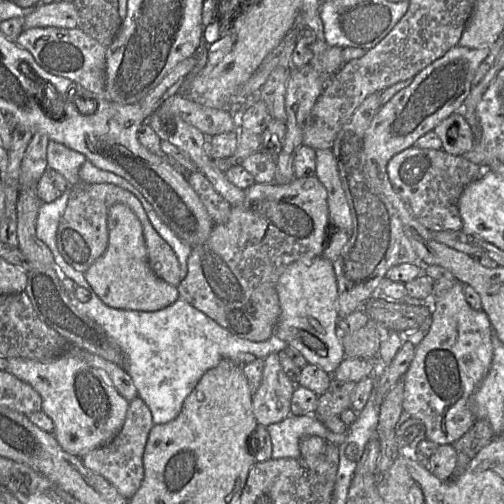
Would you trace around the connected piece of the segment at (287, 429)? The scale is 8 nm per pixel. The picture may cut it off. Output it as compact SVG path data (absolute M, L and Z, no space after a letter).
M314 414L295 416L270 424L267 430L272 440L272 458L300 458L299 442L306 436L318 436L327 442L340 446L347 433L337 434L331 431Z

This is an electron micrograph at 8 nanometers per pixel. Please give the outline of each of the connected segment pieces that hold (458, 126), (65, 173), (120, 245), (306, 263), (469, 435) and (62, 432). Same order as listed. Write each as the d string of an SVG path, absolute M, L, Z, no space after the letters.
M454 112L433 129L442 143L441 149L452 155L463 155L474 145L471 126L460 112Z
M49 140L46 148L47 167L60 173L67 181L68 188L77 185L78 172L86 157L63 144Z
M116 203L108 210L107 227L108 246L106 251L84 273L85 279L92 291L97 294L104 304L115 309L153 312L173 304L179 298L177 286L165 282L156 276L151 269L148 262L142 225L137 216L128 206Z
M323 255L298 260L286 267L277 282L281 314L275 335L298 350L308 363L332 375L345 358L338 330L338 288L332 262Z
M476 420L473 426L453 443L457 453L457 465L449 480L460 477L479 451L490 444L495 436L488 421Z
M66 352L49 361L38 361L11 357L7 359L6 371L30 384L41 396L41 411L50 417L54 424L53 434L66 452L79 458L91 450L109 443L121 430L129 403L123 398L102 370L91 367L76 354Z

